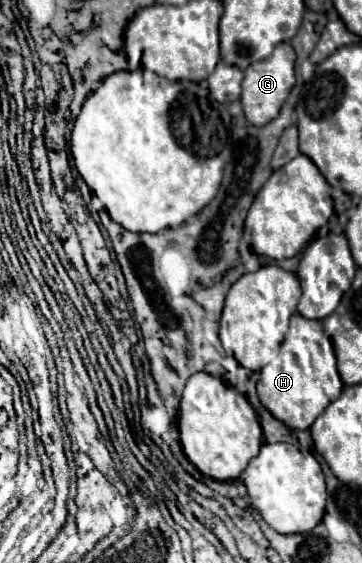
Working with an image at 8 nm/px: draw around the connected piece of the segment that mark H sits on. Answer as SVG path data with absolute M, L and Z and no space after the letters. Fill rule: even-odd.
M293 314L289 332L285 334L285 340L271 359L261 370L257 382L257 394L261 404L285 426L295 430L307 430L323 412L323 408L327 408L331 400L337 400L343 390L331 338L323 332L319 320L307 320L301 314Z

